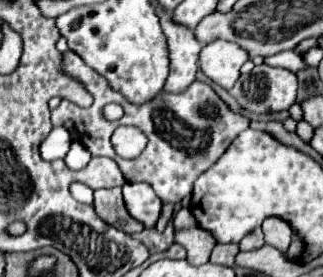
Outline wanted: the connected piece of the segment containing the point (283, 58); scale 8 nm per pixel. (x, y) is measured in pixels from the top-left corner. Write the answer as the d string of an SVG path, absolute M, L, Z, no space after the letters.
M287 50L287 52L279 52L275 56L267 56L263 60L267 66L273 66L273 68L287 68L291 72L299 72L305 68L303 64L303 58L295 52L295 50Z

